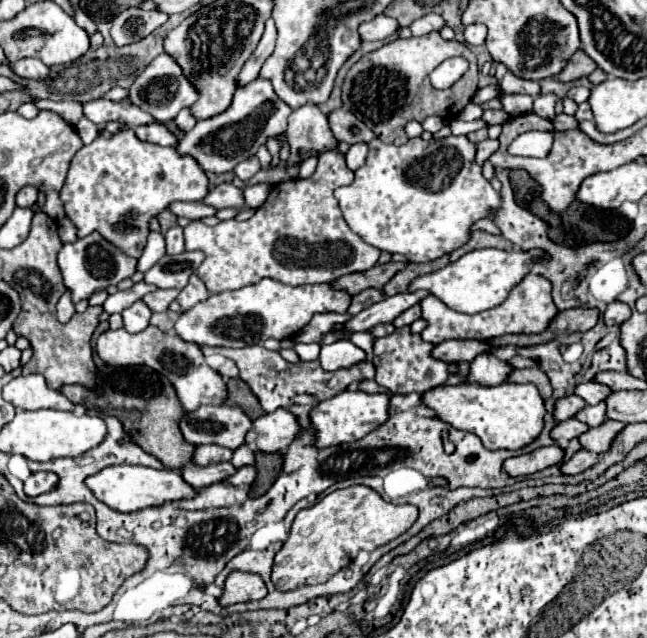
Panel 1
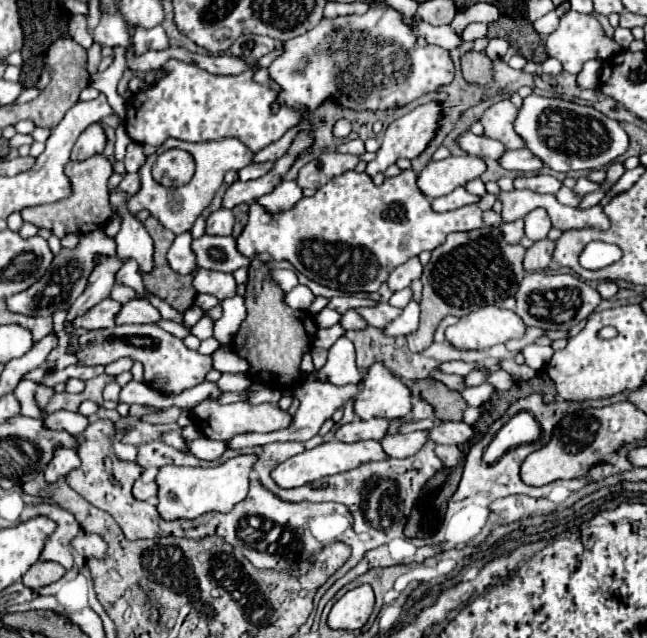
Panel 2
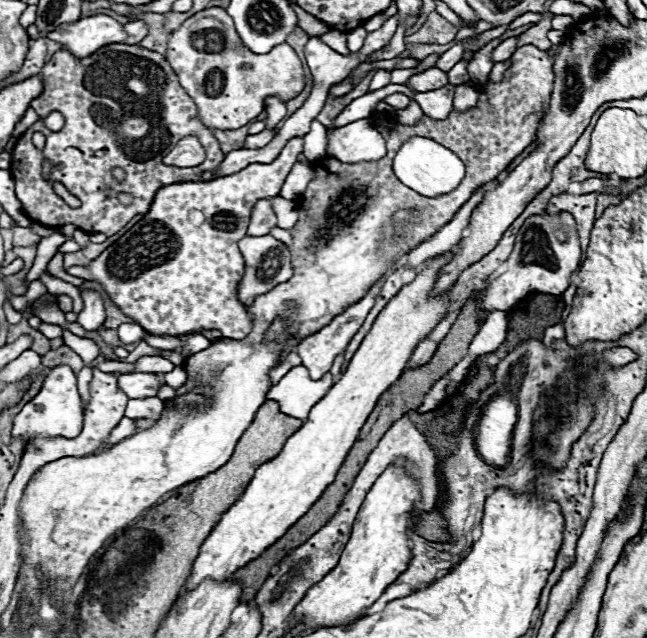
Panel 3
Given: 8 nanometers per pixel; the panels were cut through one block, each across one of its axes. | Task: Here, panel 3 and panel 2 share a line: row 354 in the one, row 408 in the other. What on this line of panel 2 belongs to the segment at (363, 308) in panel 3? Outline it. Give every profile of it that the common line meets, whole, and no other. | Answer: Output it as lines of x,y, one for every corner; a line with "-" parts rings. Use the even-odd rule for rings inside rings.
302,382
294,388
294,396
300,400
300,408
294,414
292,422
288,428
276,430
276,432
268,432
268,434
258,434
258,432
250,432
250,434
238,434
234,438
230,438
226,442
226,448
238,450
238,448
246,448
246,446
264,446
270,442
302,442
302,440
310,440
312,436
318,434
320,426
332,418
332,414
342,408
348,400
356,398
358,394
358,386
354,384
344,384
344,386
336,386
336,384
320,384
320,382

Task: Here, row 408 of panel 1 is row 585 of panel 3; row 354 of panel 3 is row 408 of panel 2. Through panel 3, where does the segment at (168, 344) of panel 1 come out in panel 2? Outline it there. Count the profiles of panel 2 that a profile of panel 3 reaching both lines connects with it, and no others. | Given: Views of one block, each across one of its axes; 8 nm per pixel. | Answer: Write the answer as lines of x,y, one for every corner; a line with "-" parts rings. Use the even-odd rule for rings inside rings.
382,362
372,364
362,380
362,390
354,400
354,412
362,420
404,418
410,414
412,394

